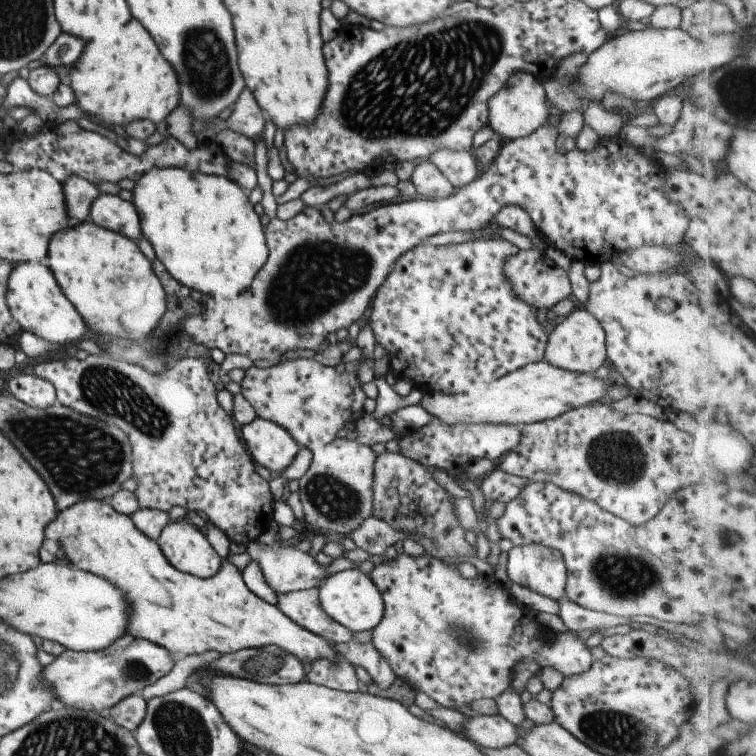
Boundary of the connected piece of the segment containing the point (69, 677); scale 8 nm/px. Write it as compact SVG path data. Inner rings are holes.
M123 636L98 651L65 649L40 670L40 678L55 695L55 708L99 713L129 695L141 694L143 688L151 686L171 670L175 658L165 648L151 642Z

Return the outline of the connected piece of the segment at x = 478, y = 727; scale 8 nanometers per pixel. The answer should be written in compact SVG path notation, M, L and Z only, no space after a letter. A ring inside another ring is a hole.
M498 713L471 717L463 730L483 748L507 748L515 745L520 738L515 726Z

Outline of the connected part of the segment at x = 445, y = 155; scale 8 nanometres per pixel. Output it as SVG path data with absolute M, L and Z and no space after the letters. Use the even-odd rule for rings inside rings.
M437 149L427 160L451 183L453 190L468 185L477 172L475 160L467 151Z

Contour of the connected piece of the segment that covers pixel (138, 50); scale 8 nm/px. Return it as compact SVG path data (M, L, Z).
M135 20L103 40L87 42L81 56L69 68L67 83L74 92L75 104L103 123L121 127L139 120L157 123L178 105L179 81L175 71L159 56L151 36Z

